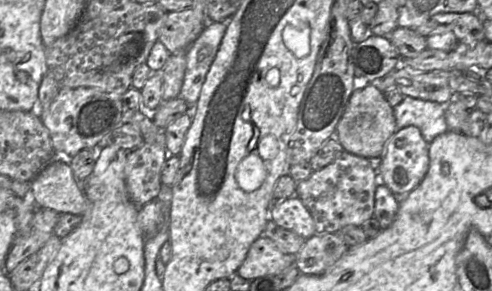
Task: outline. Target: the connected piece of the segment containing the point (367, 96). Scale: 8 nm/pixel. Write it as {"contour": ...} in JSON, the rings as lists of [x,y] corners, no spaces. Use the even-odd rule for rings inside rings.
{"contour":[[[359,83],[351,94],[344,112],[337,123],[334,137],[344,151],[377,161],[385,144],[397,130],[393,107],[387,102],[384,93],[373,83]]]}

